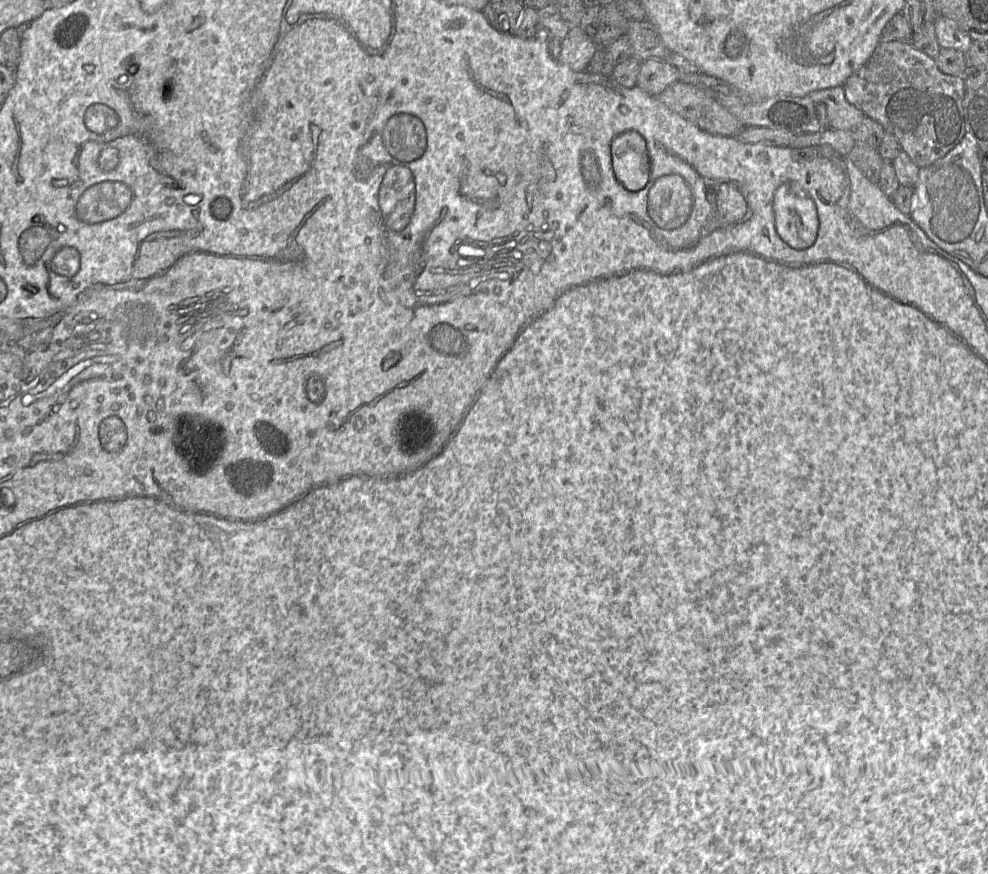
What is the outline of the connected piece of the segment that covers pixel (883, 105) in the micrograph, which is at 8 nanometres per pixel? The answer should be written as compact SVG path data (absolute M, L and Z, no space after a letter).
M880 42L870 59L843 85L846 100L892 133L919 168L944 157L964 137L965 81L942 73L928 55L910 42Z

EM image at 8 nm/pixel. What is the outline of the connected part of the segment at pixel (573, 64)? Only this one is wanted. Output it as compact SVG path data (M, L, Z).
M572 26L562 41L561 53L557 60L575 72L583 72L598 48L579 26Z

